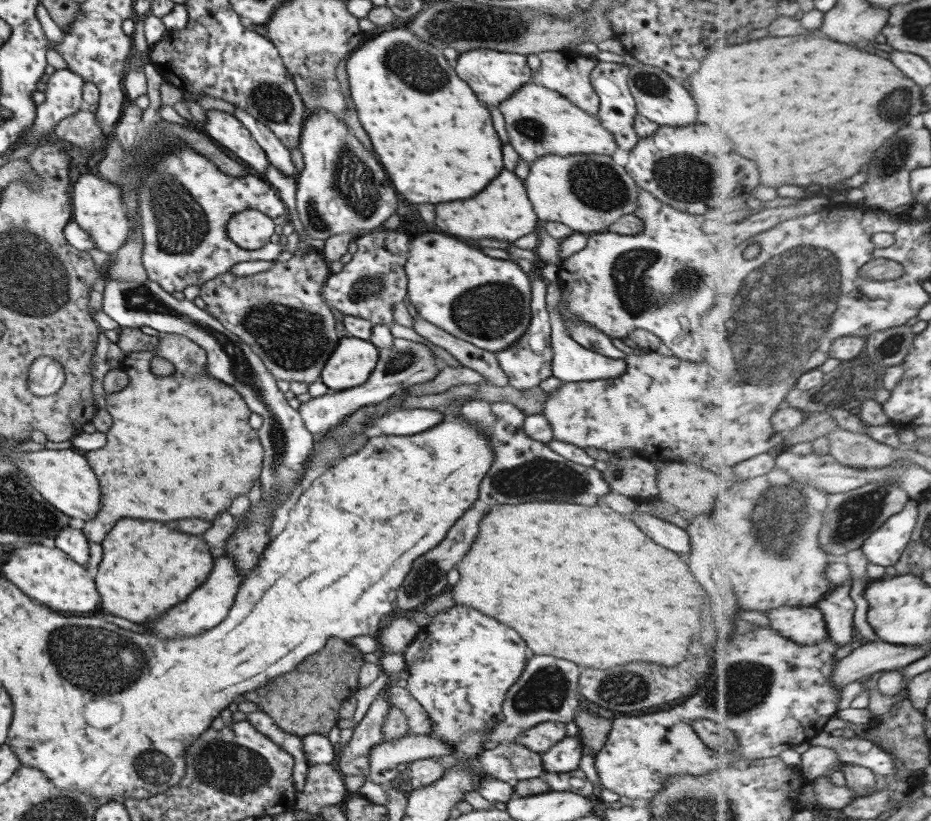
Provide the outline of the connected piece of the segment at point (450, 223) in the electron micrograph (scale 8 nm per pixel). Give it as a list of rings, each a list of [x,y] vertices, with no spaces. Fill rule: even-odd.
[[[502,170],[496,180],[492,180],[478,196],[470,200],[454,200],[436,206],[436,226],[442,232],[456,234],[460,238],[496,238],[500,242],[514,242],[536,230],[536,212],[526,196],[522,180],[510,172]]]

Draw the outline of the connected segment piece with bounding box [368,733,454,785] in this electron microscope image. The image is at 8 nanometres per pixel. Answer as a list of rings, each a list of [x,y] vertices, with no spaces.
[[[406,734],[398,741],[383,741],[370,753],[369,780],[386,785],[396,778],[396,766],[420,759],[439,758],[453,754],[454,747],[442,739],[426,734]]]

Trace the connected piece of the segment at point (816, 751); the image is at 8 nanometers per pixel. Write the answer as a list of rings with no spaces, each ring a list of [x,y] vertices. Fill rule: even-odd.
[[[807,745],[802,748],[800,769],[807,783],[812,783],[840,763],[839,754],[827,746]]]

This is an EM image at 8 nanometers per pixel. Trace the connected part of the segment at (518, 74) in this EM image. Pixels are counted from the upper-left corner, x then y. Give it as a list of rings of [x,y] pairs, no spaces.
[[[476,48],[458,55],[456,59],[458,76],[474,90],[480,102],[498,106],[512,96],[524,84],[532,80],[532,70],[528,67],[526,55],[512,52],[496,52],[488,48]]]

